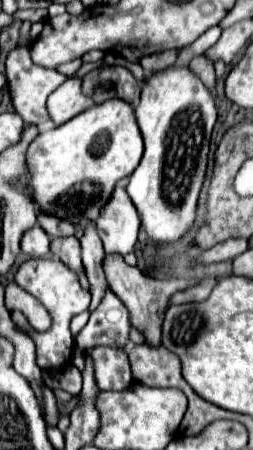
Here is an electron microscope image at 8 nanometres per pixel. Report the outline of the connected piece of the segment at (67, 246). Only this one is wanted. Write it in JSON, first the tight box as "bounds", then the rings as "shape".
{"bounds":[51,236,89,290],"shape":[[[75,236],[65,238],[51,238],[51,256],[65,262],[71,270],[77,272],[79,282],[85,290],[89,290],[89,280],[83,274],[83,262],[81,262],[81,246]]]}

